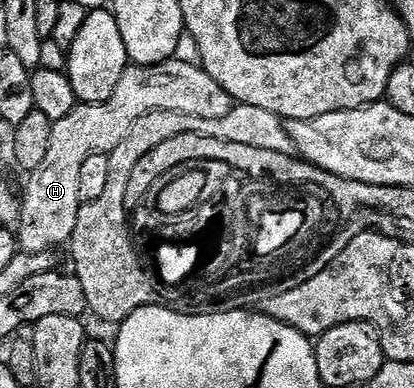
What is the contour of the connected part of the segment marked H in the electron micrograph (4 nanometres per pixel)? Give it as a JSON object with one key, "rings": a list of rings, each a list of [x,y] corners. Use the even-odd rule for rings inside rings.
{"rings":[[[177,58],[165,60],[156,66],[140,66],[139,64],[127,66],[120,78],[120,86],[116,86],[116,94],[108,102],[99,104],[78,103],[72,114],[54,121],[52,138],[48,145],[48,154],[36,170],[29,173],[26,184],[26,194],[22,198],[22,217],[18,220],[16,235],[18,247],[24,252],[49,252],[58,250],[58,247],[69,245],[72,230],[76,230],[76,218],[83,202],[80,198],[80,169],[84,162],[92,158],[92,154],[109,154],[124,142],[128,130],[136,126],[144,114],[152,114],[156,110],[172,110],[176,114],[193,114],[195,118],[224,118],[228,110],[232,110],[236,101],[198,64],[180,62]]]}

